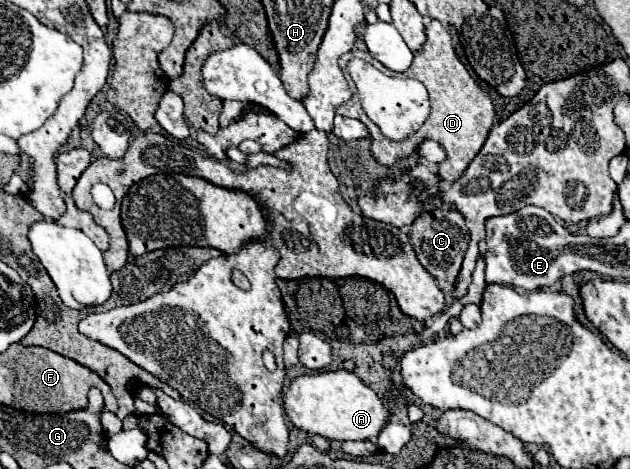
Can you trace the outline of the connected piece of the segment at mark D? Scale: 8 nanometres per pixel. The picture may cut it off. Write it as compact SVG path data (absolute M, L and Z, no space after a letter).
M433 20L429 26L427 26L427 42L425 46L415 54L413 58L413 66L405 72L405 74L399 74L403 78L415 78L419 82L425 84L427 92L429 92L429 100L431 100L431 114L429 118L425 120L425 124L415 132L411 134L409 138L405 140L389 140L387 136L381 134L381 130L367 117L365 114L353 80L347 71L347 62L351 58L363 58L365 62L373 64L375 68L379 68L383 74L391 74L389 70L385 70L385 66L381 62L377 62L367 50L351 50L347 52L345 56L339 58L339 66L343 70L343 74L348 82L348 85L353 93L351 100L347 100L345 104L341 104L337 108L337 114L341 116L349 116L349 118L357 118L357 120L363 120L367 126L369 126L369 132L371 132L371 152L373 156L385 164L385 166L391 166L397 158L403 158L403 156L415 156L415 146L417 142L421 142L421 138L433 138L437 142L441 142L449 154L449 158L439 166L439 174L443 180L457 180L465 170L467 166L471 164L471 160L479 154L491 126L495 124L495 108L493 108L493 102L489 98L489 94L485 90L479 88L479 84L469 76L467 68L463 66L463 62L457 58L455 54L455 48L451 44L451 36L449 32L443 28L441 22Z

